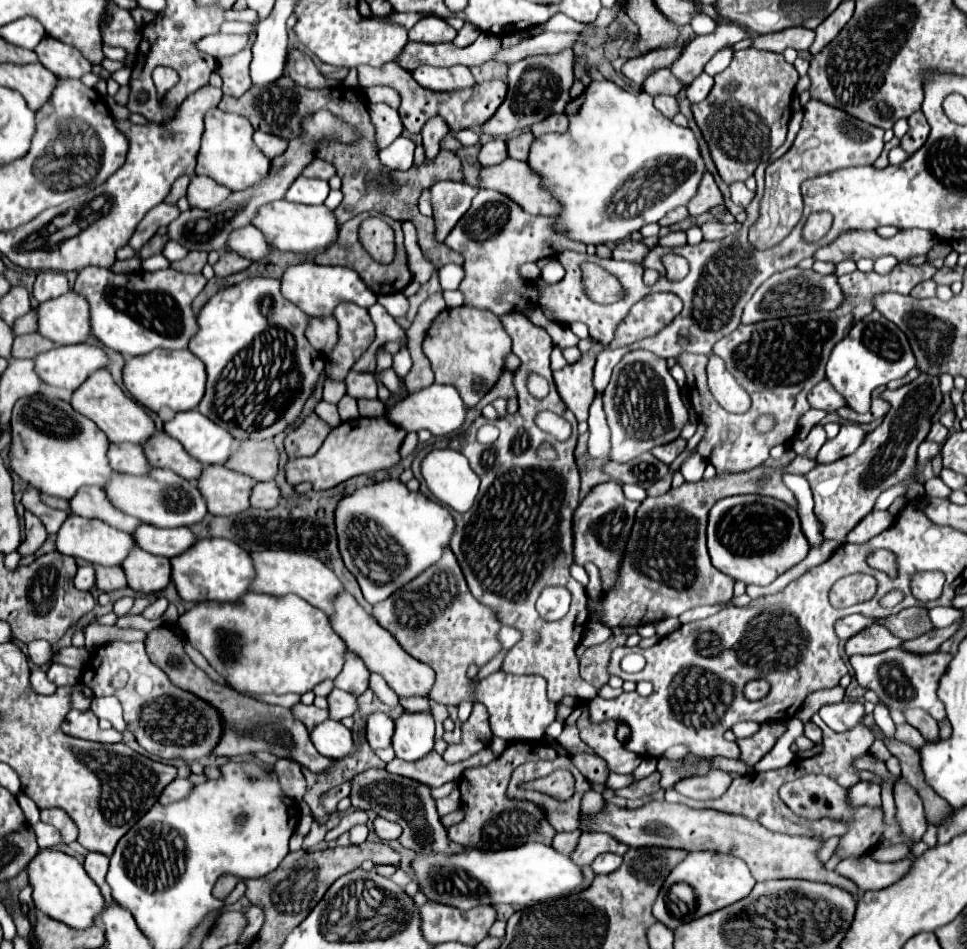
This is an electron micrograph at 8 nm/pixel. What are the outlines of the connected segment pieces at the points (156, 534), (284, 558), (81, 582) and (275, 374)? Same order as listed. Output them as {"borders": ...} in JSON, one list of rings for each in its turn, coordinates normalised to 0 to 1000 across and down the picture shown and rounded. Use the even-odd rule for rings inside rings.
{"borders":[[[[146,552],[146,556],[142,556],[142,563],[138,563],[138,567],[142,569],[144,577],[173,588],[193,582],[204,571],[202,563],[191,554],[175,558],[156,552]]],[[[274,580],[260,584],[266,594],[266,615],[262,615],[262,624],[280,626],[280,628],[297,628],[307,626],[320,636],[334,643],[338,649],[346,647],[346,630],[357,624],[353,611],[346,607],[342,599],[338,599],[332,590],[299,580]]],[[[90,594],[90,596],[82,599],[80,607],[78,607],[78,617],[84,622],[92,622],[96,615],[98,615],[98,596]]],[[[255,293],[243,301],[224,308],[204,333],[206,350],[200,354],[195,369],[214,386],[214,411],[204,428],[208,436],[237,451],[245,464],[276,464],[301,449],[317,419],[324,415],[330,394],[324,390],[324,367],[315,356],[320,333],[291,310],[291,297],[282,293]]]]}

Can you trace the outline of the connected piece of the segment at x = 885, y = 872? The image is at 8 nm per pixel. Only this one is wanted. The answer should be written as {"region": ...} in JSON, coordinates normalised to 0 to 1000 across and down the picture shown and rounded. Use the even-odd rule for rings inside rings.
{"region":[[[899,900],[890,904],[874,904],[866,910],[866,919],[880,925],[888,938],[913,938],[923,934],[928,927],[932,927],[944,913],[944,904],[936,904],[930,908],[907,908]]]}

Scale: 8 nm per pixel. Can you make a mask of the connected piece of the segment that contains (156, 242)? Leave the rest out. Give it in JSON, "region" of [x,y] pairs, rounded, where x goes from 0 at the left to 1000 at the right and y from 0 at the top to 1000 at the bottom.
{"region":[[[160,247],[160,249],[146,261],[144,270],[146,270],[146,272],[154,272],[154,270],[158,270],[158,268],[164,268],[173,255],[175,255],[175,249],[173,249],[173,247],[171,247],[171,249]]]}

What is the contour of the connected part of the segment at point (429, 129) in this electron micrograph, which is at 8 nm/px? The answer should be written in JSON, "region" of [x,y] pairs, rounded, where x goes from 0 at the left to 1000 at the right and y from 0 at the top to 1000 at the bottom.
{"region":[[[446,124],[440,133],[437,133],[437,137],[435,137],[435,143],[437,143],[437,156],[440,156],[440,164],[444,166],[444,169],[448,169],[448,166],[452,166],[452,162],[454,162],[454,150],[456,150],[456,145],[460,143],[460,141],[464,141],[464,135],[462,135],[462,131],[456,126],[456,124]]]}

